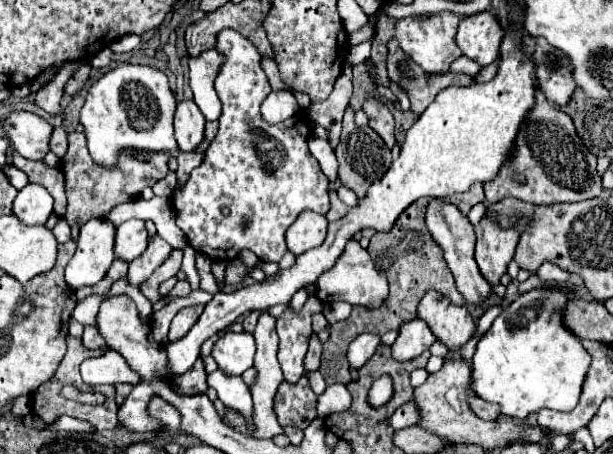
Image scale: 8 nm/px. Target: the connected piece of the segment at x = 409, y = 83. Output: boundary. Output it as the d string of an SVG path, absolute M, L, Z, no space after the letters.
M395 38L387 44L389 56L387 56L387 70L389 78L401 84L409 92L411 110L415 114L421 114L439 94L439 90L447 86L467 86L473 84L473 78L467 74L445 74L437 78L427 78L427 74L421 70L419 64L415 64L397 44Z

